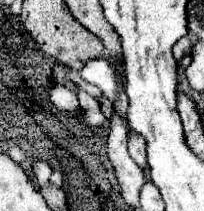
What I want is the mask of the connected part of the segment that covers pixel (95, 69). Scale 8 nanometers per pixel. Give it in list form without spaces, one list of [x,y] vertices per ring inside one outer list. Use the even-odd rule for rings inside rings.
[[[96,58],[94,62],[88,62],[88,66],[82,68],[82,78],[98,86],[100,92],[112,100],[124,124],[128,124],[124,118],[124,108],[128,108],[128,98],[124,98],[124,86],[118,86],[116,70],[112,68],[112,64],[106,58]]]

